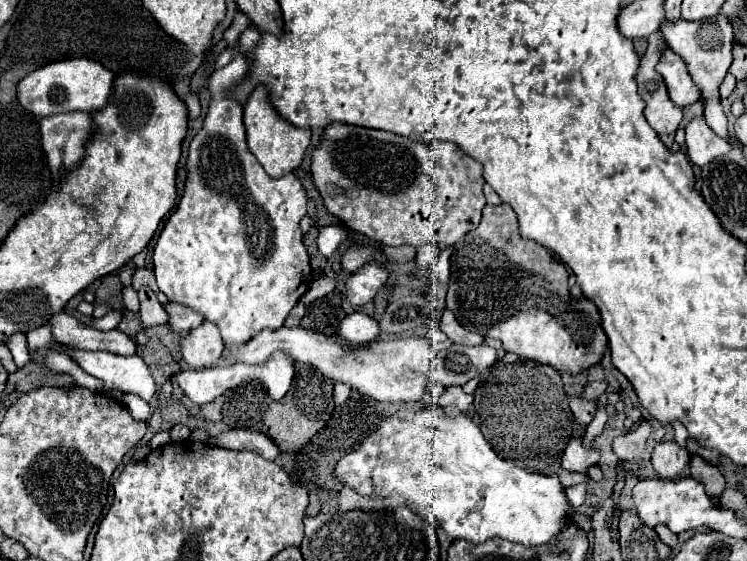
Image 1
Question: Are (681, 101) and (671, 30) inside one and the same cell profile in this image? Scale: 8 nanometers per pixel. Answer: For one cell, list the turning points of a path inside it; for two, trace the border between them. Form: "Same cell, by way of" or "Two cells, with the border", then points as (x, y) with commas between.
Two cells, with the border (665, 44), (668, 44), (686, 62), (688, 71), (690, 72), (690, 75), (692, 76), (694, 83), (700, 88), (701, 94)

